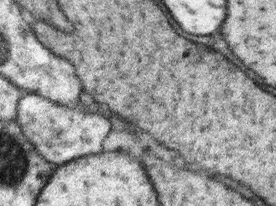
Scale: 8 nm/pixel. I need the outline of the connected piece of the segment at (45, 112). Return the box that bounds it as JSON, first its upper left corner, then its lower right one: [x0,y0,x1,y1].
[18,93,114,167]

